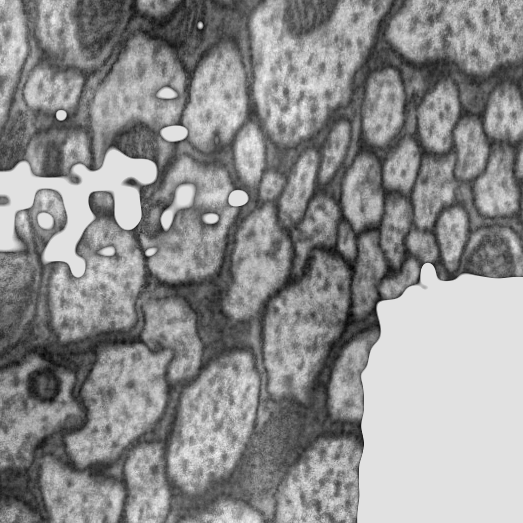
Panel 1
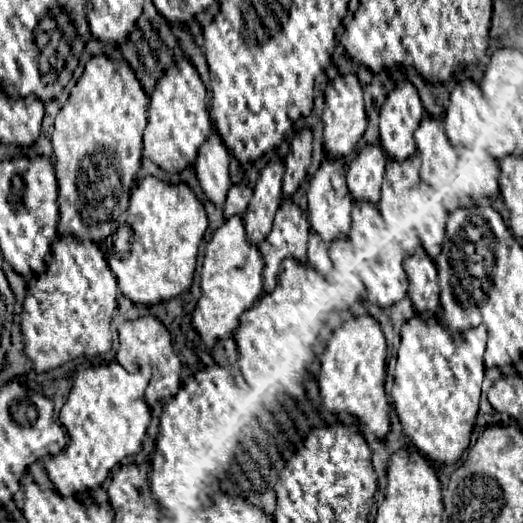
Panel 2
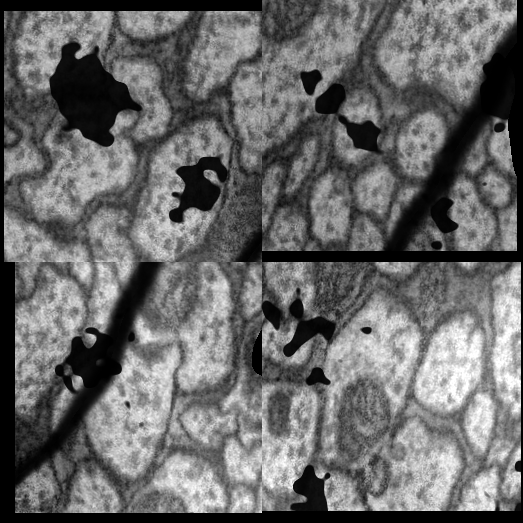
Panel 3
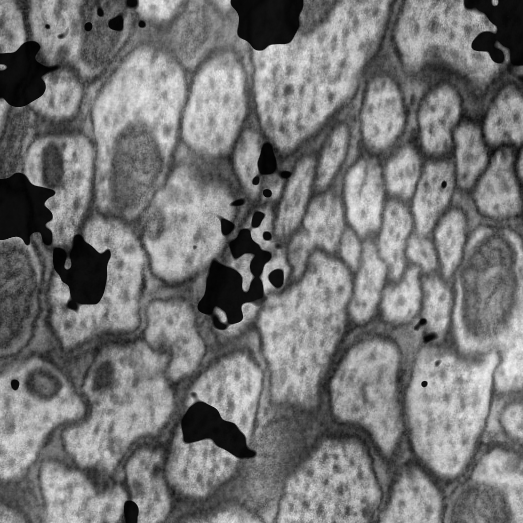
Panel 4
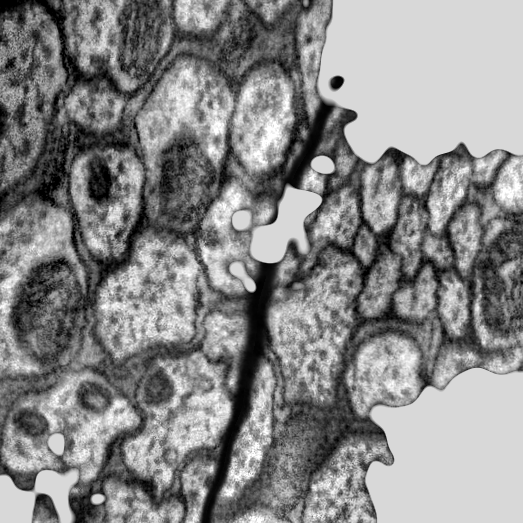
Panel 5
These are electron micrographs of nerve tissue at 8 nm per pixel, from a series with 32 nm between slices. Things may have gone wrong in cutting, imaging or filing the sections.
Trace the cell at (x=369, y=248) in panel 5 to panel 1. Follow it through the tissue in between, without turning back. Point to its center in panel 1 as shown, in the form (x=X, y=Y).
(x=346, y=243)

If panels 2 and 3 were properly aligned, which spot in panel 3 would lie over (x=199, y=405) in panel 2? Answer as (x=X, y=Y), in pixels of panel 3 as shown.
(x=188, y=153)

